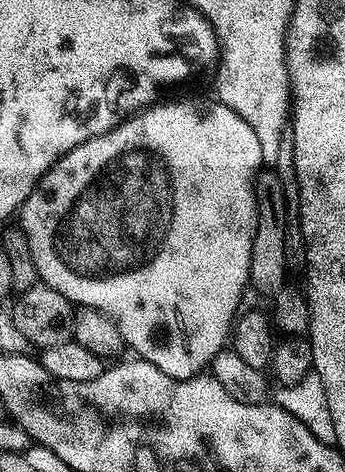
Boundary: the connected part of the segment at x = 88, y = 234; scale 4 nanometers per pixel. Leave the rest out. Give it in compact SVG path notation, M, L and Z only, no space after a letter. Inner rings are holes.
M160 101L124 118L112 130L102 131L85 140L85 144L73 148L46 170L17 214L33 252L33 264L37 264L39 282L61 292L61 296L68 298L76 307L91 306L102 314L108 314L117 324L124 343L130 349L132 346L138 357L161 368L165 376L174 378L202 375L210 367L212 360L225 349L233 334L233 323L241 310L239 301L243 298L243 289L248 289L251 277L249 260L253 252L253 236L257 224L255 176L264 165L261 143L258 142L253 128L249 128L249 124L245 124L245 120L237 116L237 112L233 112L224 102L210 101Z

